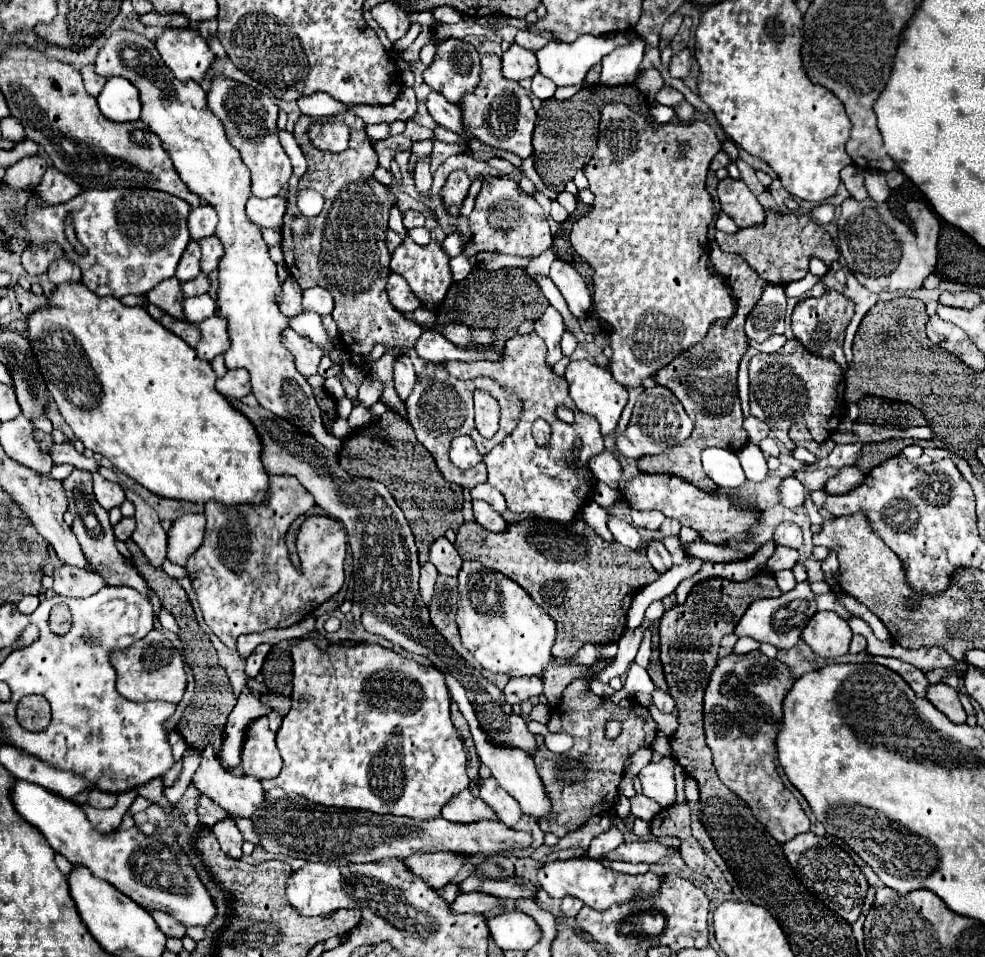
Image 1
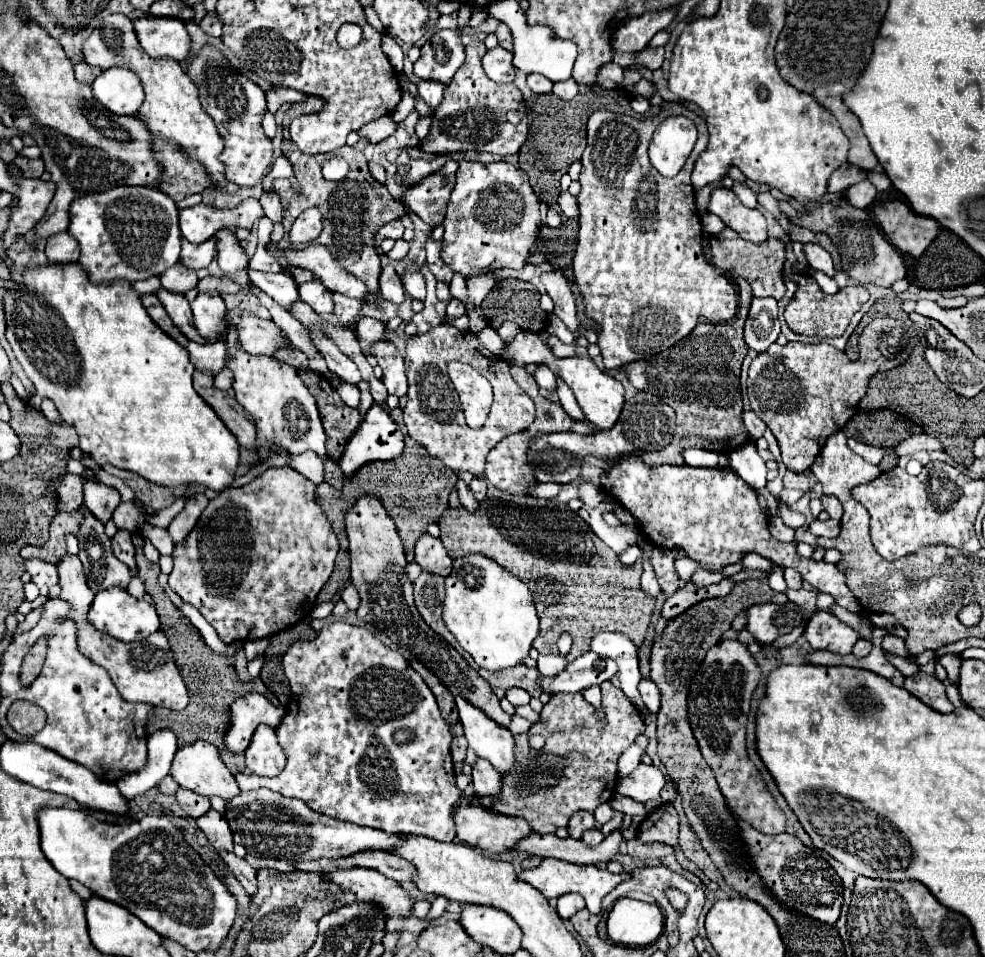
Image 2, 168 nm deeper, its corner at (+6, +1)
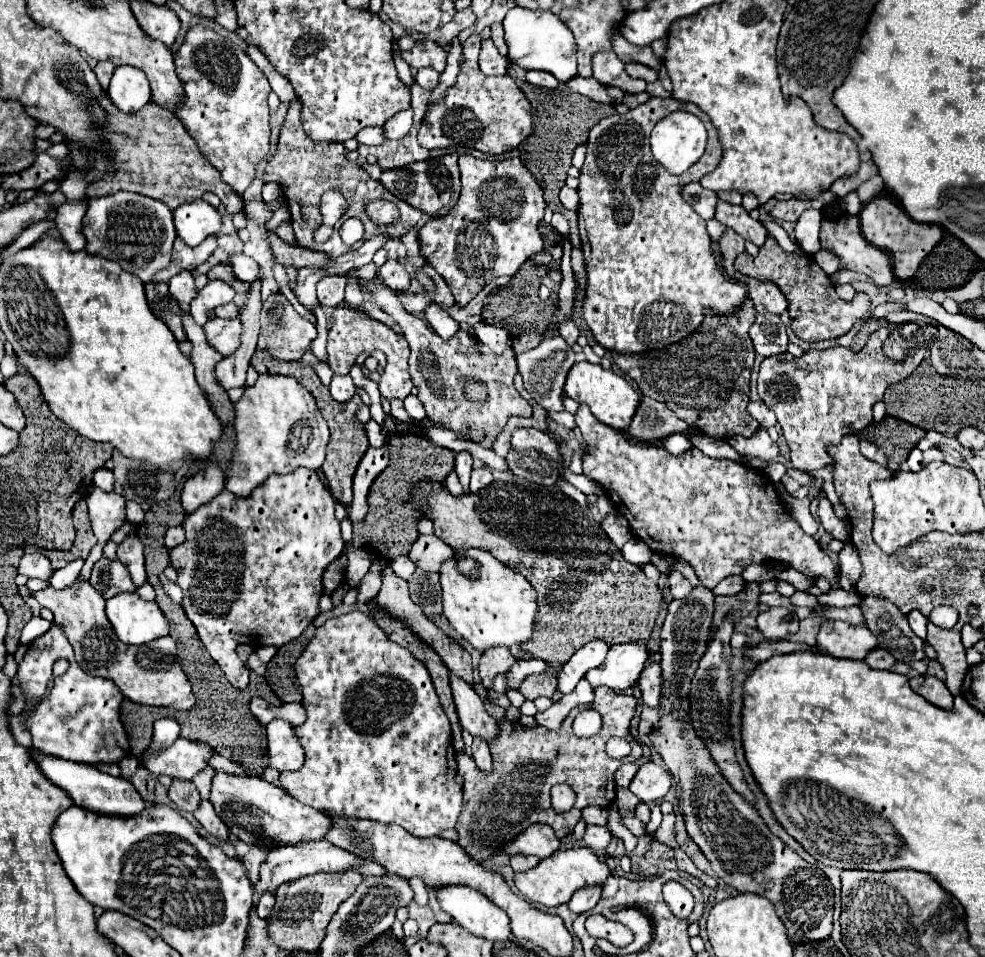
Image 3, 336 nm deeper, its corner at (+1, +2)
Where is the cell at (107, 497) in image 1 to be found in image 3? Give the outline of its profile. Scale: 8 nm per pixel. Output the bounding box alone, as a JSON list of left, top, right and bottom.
[78,488,126,581]

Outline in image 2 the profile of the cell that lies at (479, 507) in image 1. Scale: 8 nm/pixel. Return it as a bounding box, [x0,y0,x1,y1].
[457,481,477,511]

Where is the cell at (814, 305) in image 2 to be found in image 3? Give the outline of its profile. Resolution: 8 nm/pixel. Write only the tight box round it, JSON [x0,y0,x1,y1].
[734,236,870,342]

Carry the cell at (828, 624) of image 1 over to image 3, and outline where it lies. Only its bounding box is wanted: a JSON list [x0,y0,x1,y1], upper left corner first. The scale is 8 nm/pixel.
[818,620,876,660]

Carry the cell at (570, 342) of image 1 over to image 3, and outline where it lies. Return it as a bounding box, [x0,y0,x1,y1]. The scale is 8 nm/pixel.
[576,406,840,588]

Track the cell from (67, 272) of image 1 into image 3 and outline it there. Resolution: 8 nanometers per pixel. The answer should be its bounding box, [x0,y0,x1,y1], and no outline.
[56,202,86,252]

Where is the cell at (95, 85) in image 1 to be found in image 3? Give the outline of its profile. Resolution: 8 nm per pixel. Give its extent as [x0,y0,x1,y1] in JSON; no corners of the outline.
[94,62,116,90]

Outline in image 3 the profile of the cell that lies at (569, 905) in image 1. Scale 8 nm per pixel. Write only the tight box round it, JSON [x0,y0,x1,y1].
[568,886,602,914]

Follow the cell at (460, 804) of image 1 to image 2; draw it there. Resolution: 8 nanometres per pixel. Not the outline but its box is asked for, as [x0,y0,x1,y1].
[455,797,533,853]

